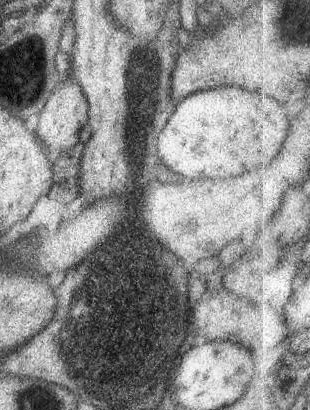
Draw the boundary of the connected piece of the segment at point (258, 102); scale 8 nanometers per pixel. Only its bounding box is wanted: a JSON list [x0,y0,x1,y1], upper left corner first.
[157,87,292,180]

